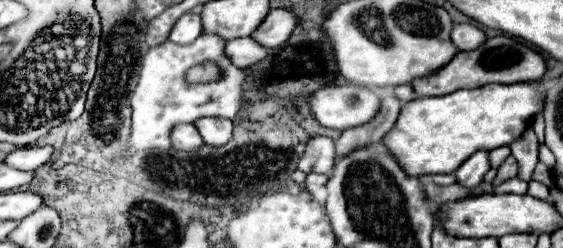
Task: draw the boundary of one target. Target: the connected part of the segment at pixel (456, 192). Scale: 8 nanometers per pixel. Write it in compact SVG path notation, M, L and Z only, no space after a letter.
M424 176L422 178L422 184L424 184L424 190L426 190L426 198L432 202L432 204L446 204L446 202L456 202L456 200L464 200L470 194L468 188L460 186L460 184L452 184L452 186L438 186L430 180L430 176Z

